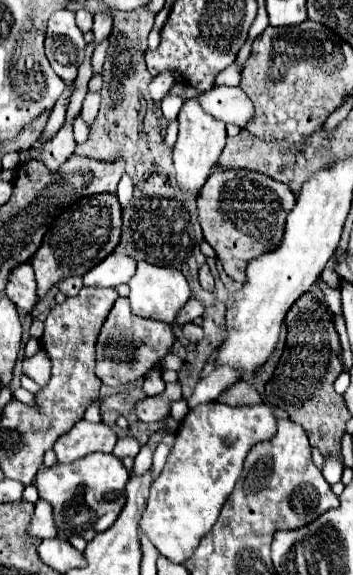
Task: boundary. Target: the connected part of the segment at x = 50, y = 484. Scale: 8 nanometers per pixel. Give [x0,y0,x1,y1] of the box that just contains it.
[36,453,130,541]

